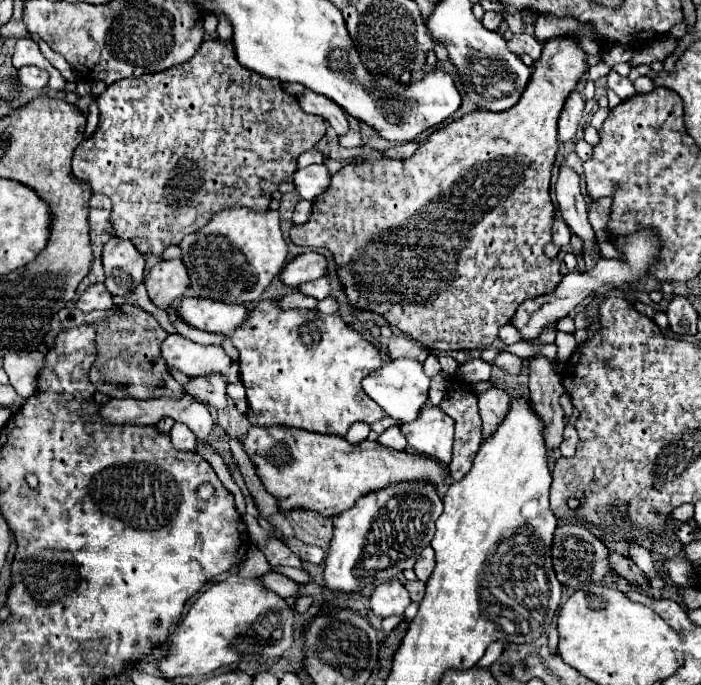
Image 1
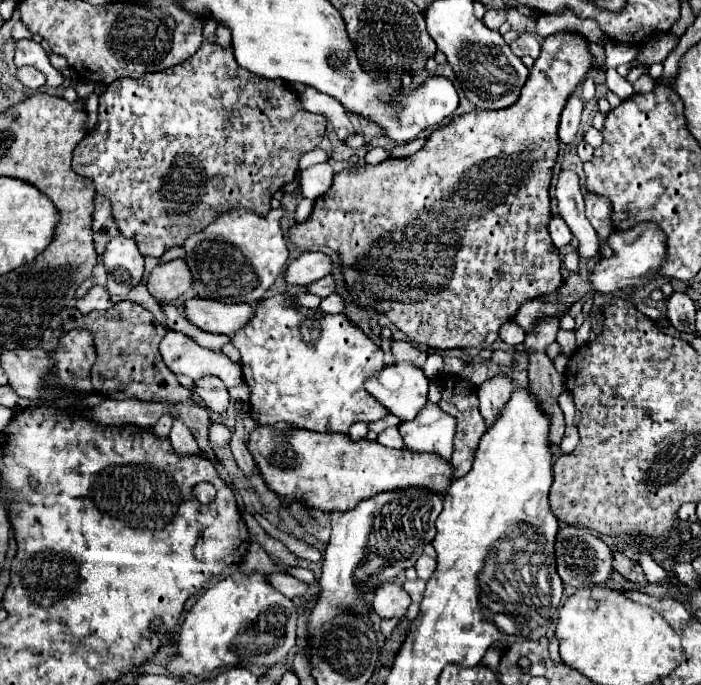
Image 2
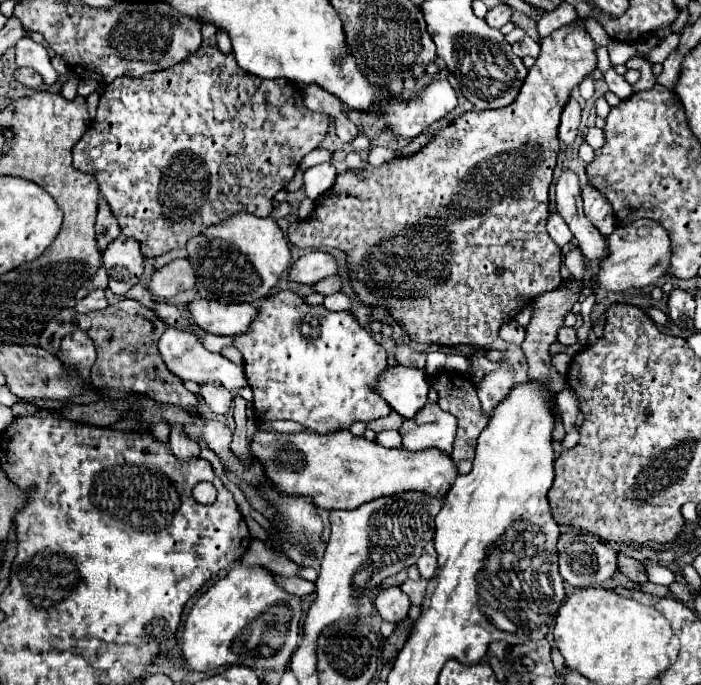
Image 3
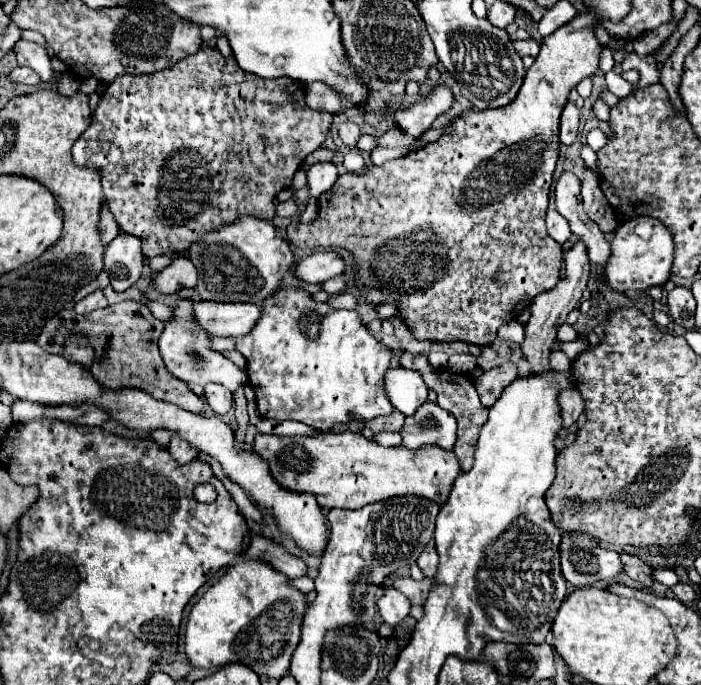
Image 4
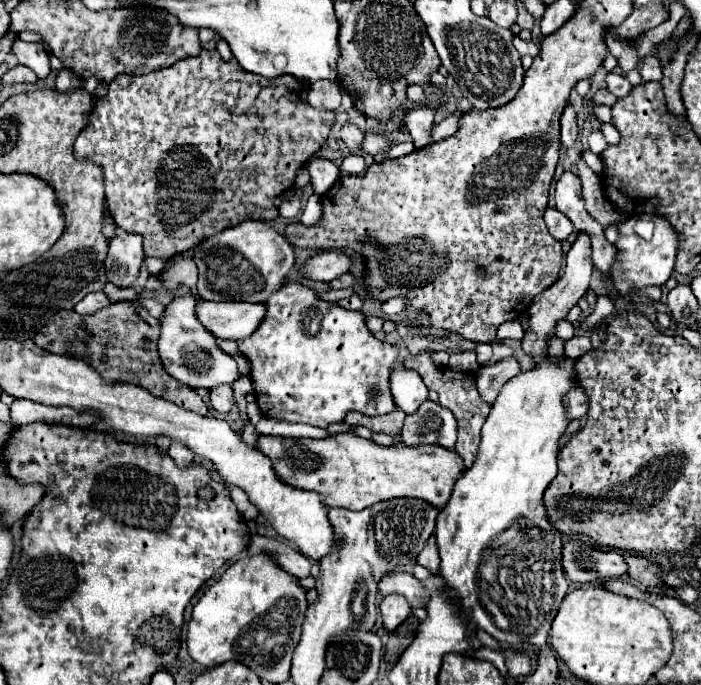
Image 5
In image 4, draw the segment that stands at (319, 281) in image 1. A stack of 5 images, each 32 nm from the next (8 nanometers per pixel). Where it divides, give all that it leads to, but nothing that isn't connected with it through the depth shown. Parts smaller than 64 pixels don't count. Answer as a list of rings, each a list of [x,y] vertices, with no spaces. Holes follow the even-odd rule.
[[[334,276],[334,278],[326,280],[326,282],[322,282],[322,284],[320,284],[320,290],[328,292],[328,294],[338,294],[338,292],[342,292],[342,290],[344,290],[344,276]]]

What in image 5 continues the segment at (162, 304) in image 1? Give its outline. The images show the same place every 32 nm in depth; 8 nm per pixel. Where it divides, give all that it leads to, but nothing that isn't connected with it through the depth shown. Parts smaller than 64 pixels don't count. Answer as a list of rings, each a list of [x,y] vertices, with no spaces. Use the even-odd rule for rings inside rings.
[[[176,256],[172,266],[166,268],[162,274],[162,286],[166,290],[174,290],[180,284],[186,284],[188,288],[196,288],[196,280],[198,280],[198,270],[192,258],[188,256]]]

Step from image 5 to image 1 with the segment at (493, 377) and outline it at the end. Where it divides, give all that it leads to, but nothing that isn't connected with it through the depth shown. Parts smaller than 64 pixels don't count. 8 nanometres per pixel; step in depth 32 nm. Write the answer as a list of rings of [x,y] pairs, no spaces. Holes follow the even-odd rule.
[[[494,386],[488,392],[484,392],[478,400],[482,416],[482,438],[486,440],[488,436],[492,436],[492,432],[496,432],[496,424],[500,424],[504,414],[508,414],[508,404],[510,404],[508,390]]]

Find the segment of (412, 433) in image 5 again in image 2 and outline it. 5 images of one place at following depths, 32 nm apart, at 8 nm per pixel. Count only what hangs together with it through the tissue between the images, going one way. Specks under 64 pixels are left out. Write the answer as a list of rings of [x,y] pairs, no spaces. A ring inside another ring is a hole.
[[[428,402],[412,422],[400,424],[400,434],[408,450],[432,452],[450,460],[454,428],[456,420],[438,408],[438,404]]]

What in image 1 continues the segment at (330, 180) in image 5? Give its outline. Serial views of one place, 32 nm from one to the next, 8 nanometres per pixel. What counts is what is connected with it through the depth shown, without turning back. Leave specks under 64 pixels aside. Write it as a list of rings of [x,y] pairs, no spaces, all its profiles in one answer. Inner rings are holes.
[[[312,164],[306,168],[298,168],[294,172],[292,184],[296,186],[300,198],[314,200],[320,192],[324,192],[324,188],[328,188],[328,180],[330,180],[328,168],[324,164]]]

